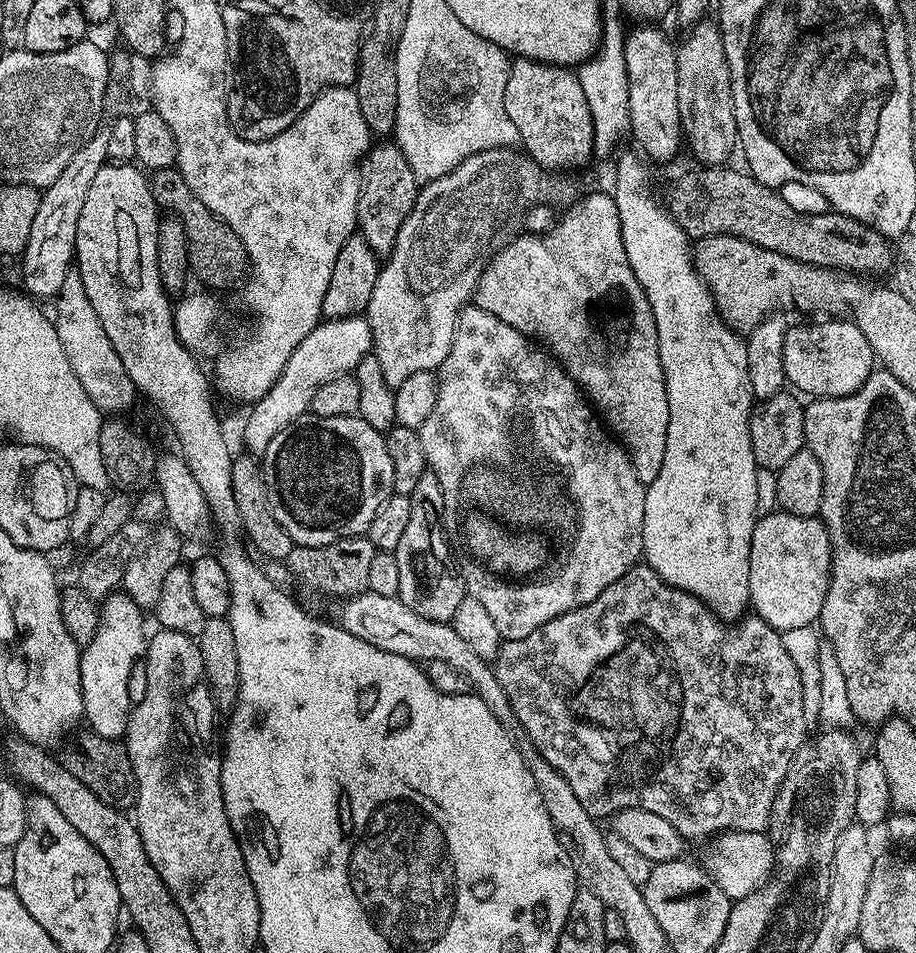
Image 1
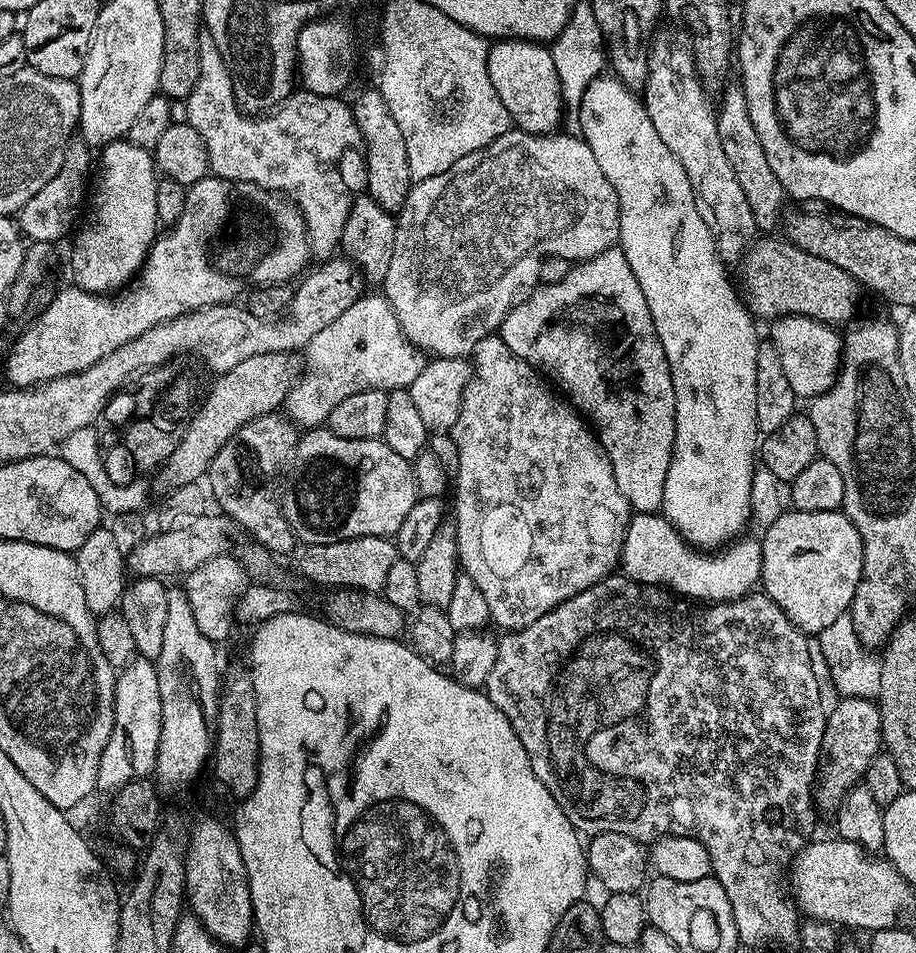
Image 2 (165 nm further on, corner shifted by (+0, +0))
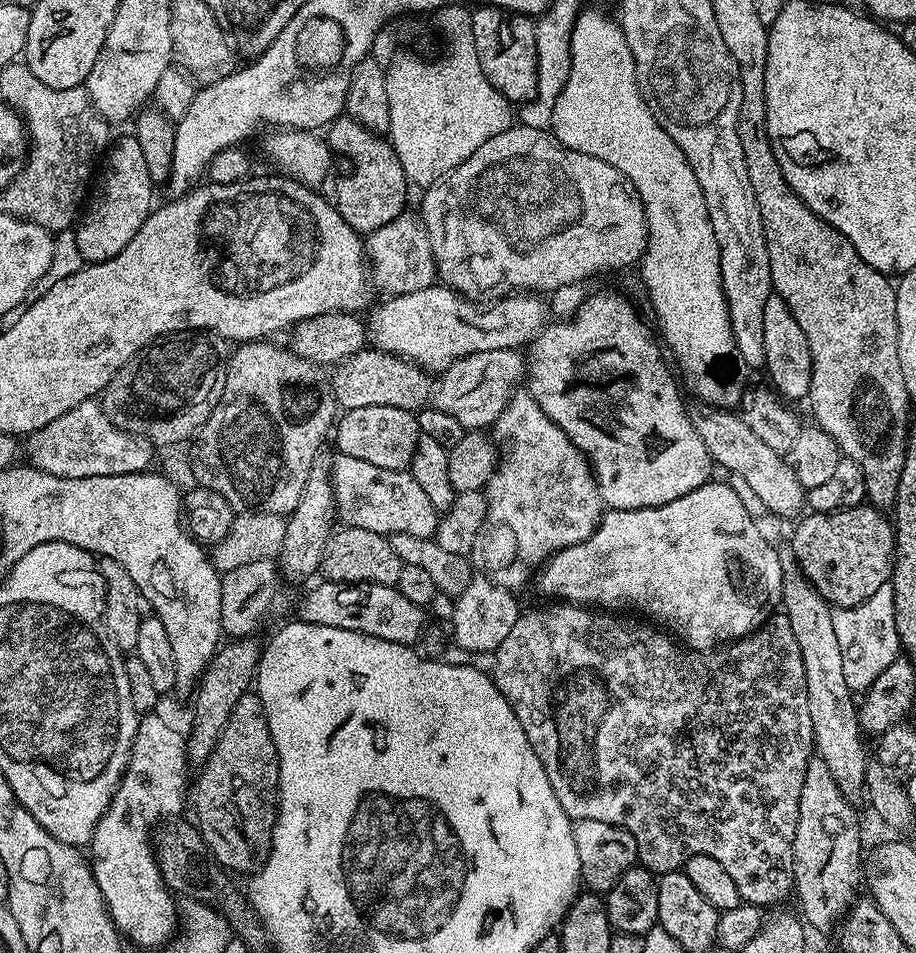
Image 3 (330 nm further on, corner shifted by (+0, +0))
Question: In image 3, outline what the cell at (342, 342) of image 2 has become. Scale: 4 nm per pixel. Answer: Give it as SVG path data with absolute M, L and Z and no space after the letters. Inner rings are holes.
M433 286L426 290L418 290L414 294L402 294L381 299L376 309L371 309L372 317L366 320L367 335L373 349L388 352L392 356L400 356L403 360L411 360L429 374L444 372L451 364L466 358L470 354L478 354L482 350L523 349L544 331L549 323L548 308L541 297L536 294L509 294L493 299L489 308L480 309L477 301L461 296L450 288Z

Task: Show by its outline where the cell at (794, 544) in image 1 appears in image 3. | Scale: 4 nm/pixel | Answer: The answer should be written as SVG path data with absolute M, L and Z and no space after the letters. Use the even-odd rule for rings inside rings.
M861 506L841 512L812 512L799 521L801 524L790 541L791 550L804 577L829 605L836 608L858 606L866 602L878 586L891 581L896 533L893 521L884 515L875 506Z

